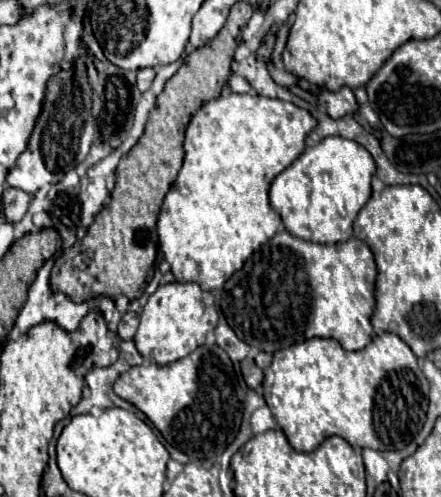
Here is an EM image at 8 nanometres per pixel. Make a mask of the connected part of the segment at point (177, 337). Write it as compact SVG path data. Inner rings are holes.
M172 282L158 286L158 290L148 298L140 314L140 326L134 336L134 344L146 360L156 364L170 364L202 346L206 334L212 332L216 324L218 312L210 292L204 292L198 284Z

